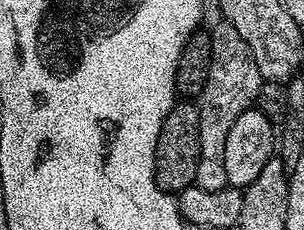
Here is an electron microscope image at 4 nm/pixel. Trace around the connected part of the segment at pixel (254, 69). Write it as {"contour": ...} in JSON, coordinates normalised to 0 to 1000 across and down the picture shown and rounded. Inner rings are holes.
{"contour":[[[720,100],[691,126],[697,165],[697,270],[691,326],[678,343],[678,378],[651,426],[658,461],[658,687],[638,800],[664,830],[730,830],[753,817],[743,778],[743,604],[757,587],[757,552],[770,552],[770,517],[796,500],[796,483],[832,470],[842,417],[862,365],[849,309],[849,274],[836,274],[836,239],[822,204],[809,204],[809,170],[770,135],[747,100]]]}

